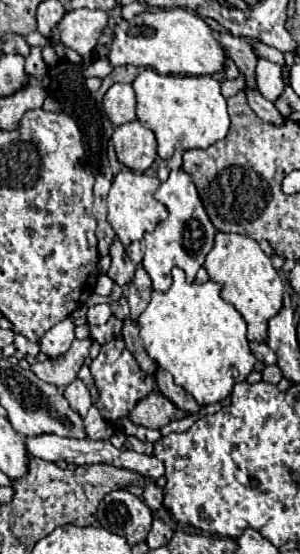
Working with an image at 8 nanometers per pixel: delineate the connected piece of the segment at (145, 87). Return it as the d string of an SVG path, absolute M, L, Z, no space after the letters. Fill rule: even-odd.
M144 70L132 82L136 92L136 116L156 134L158 156L170 158L176 146L184 150L208 148L226 138L230 118L226 112L226 98L220 94L220 82L208 74L204 76L162 76L154 70Z

